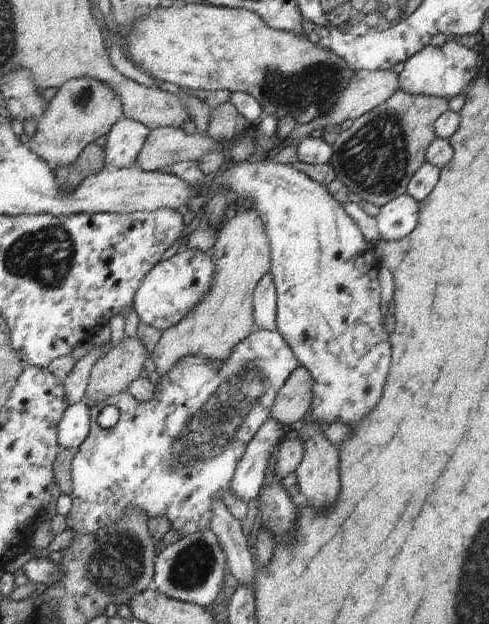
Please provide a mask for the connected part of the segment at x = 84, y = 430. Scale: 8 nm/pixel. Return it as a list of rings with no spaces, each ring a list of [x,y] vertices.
[[[86,401],[68,405],[57,426],[57,442],[61,449],[75,451],[90,430],[90,408]]]

